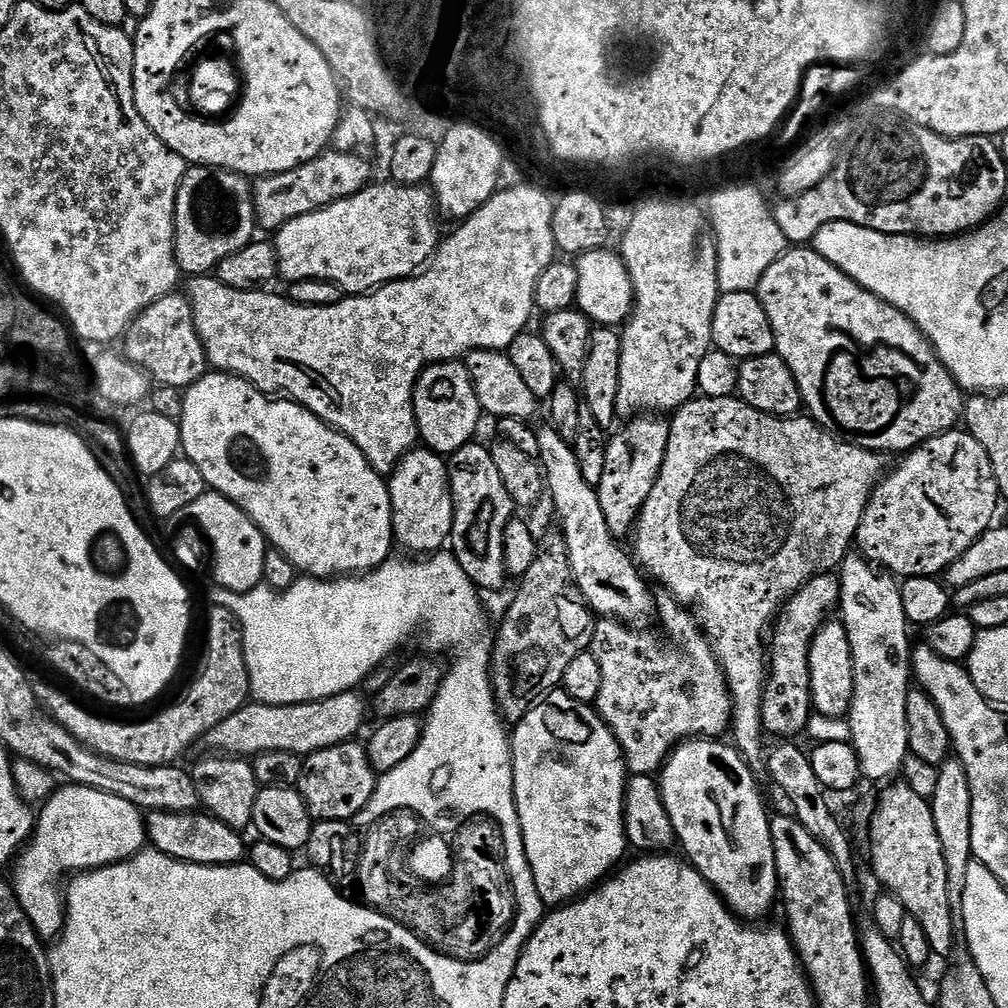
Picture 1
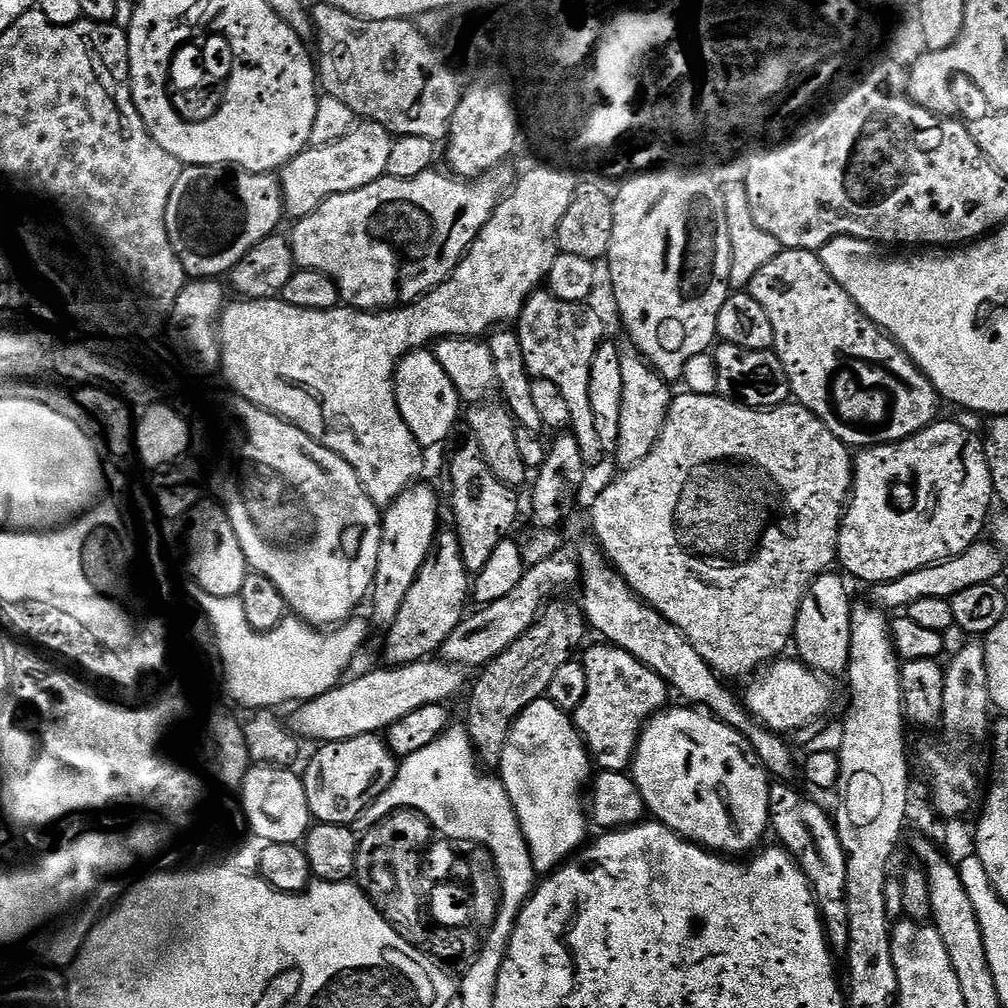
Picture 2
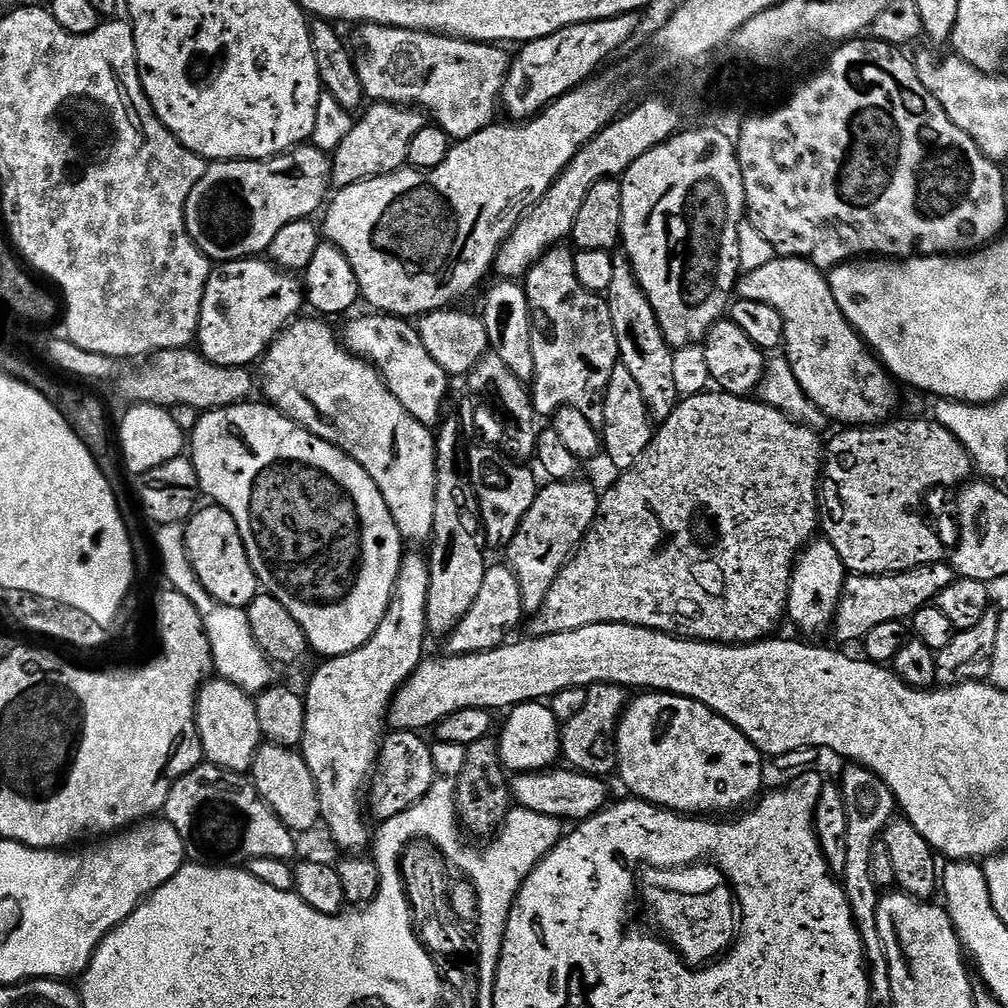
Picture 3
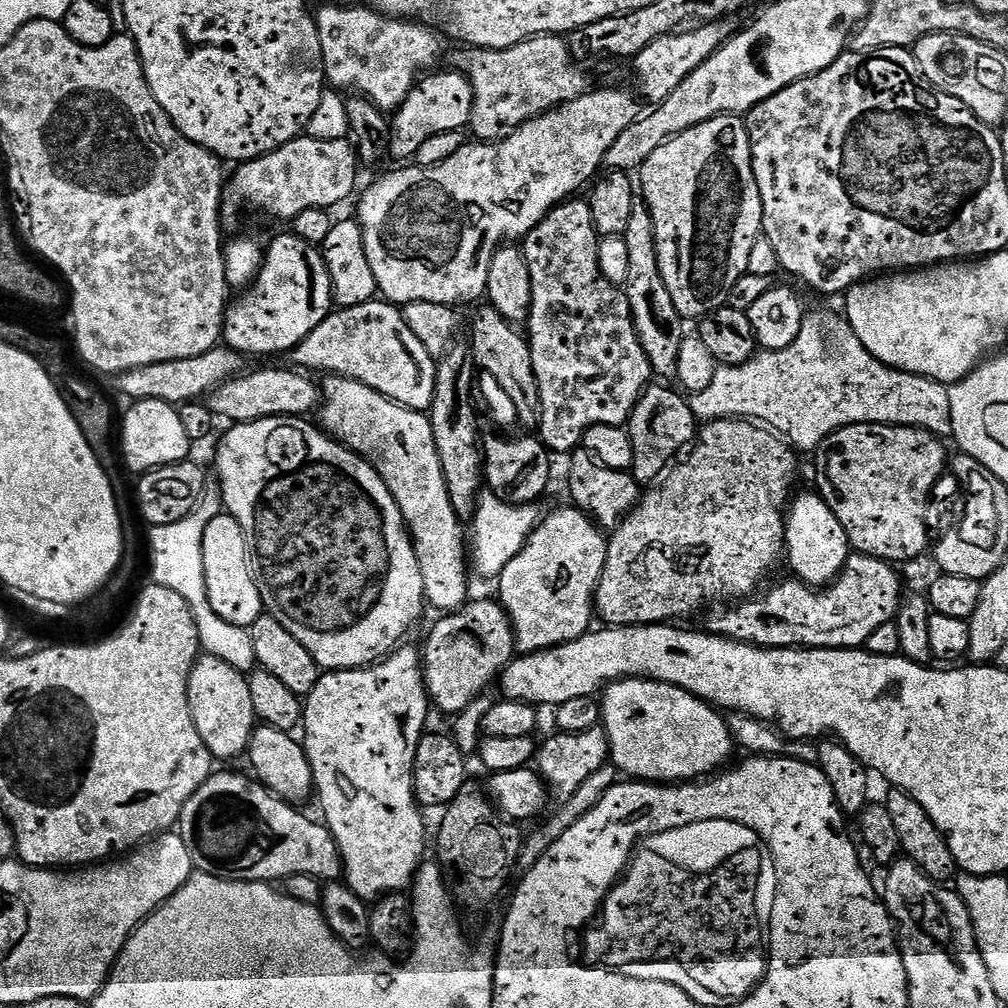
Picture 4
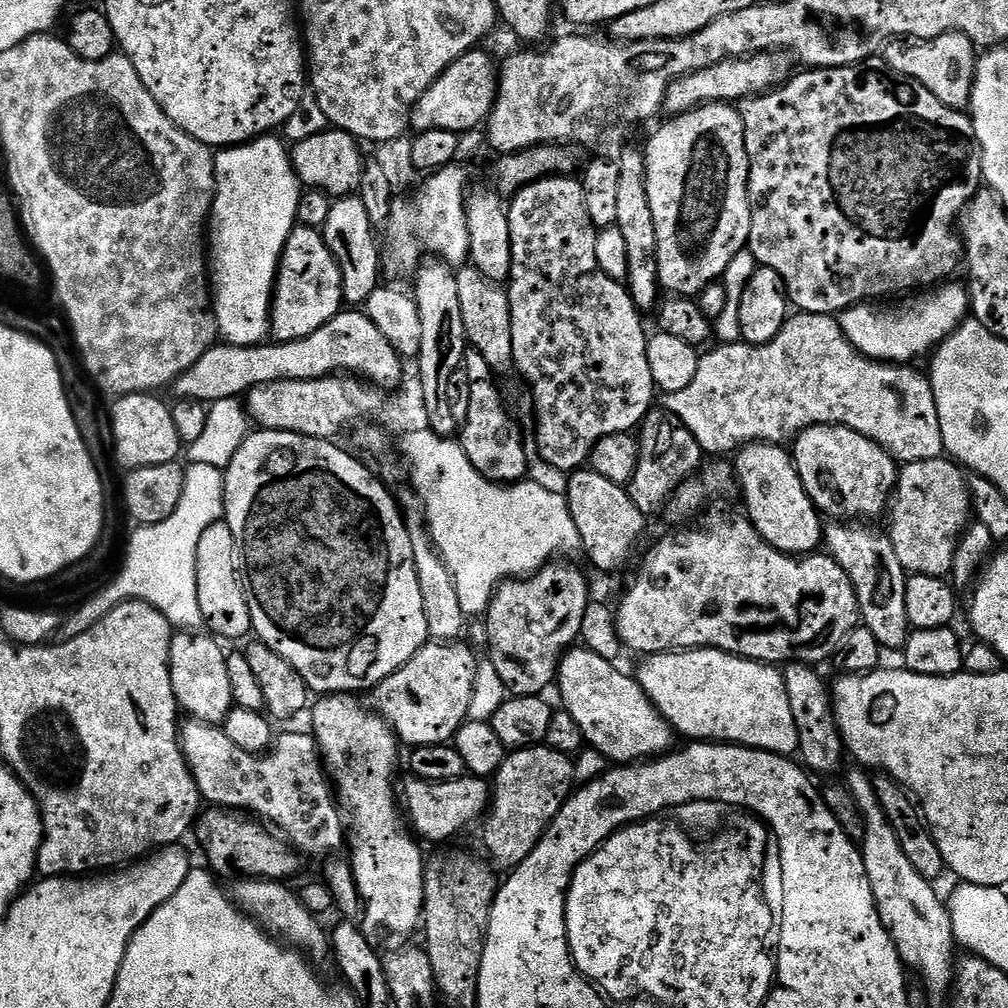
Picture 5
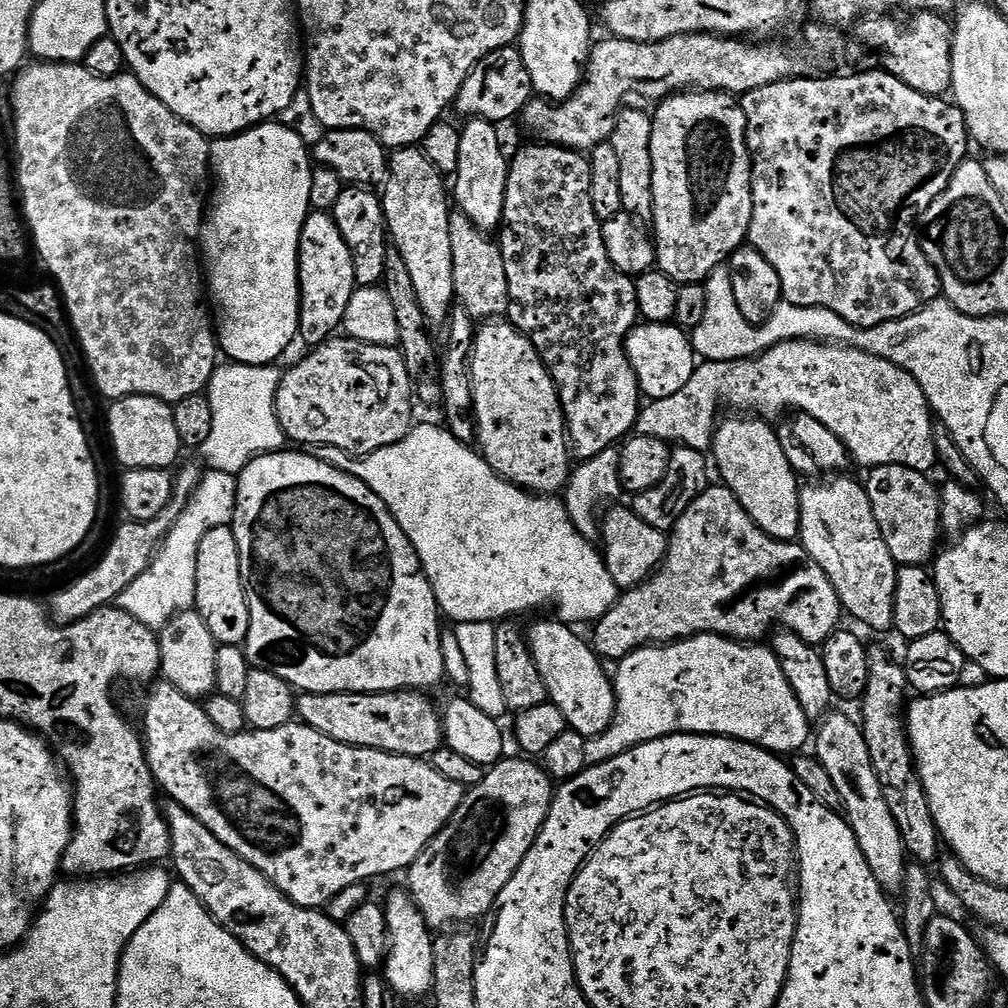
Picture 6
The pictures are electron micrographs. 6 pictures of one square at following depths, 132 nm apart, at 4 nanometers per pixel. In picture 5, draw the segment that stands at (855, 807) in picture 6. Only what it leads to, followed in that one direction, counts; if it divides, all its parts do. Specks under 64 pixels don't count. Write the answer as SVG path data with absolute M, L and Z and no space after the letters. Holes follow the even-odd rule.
M856 771L860 772L850 773L846 783L864 816L862 855L866 874L870 878L870 890L876 899L876 909L881 922L888 929L891 944L896 947L897 957L911 971L912 968L916 971L915 975L925 984L931 999L938 1002L951 993L956 979L958 945L948 905L934 894L932 881L922 878L922 874L910 866L910 858L902 854L902 846L898 846L898 834L894 834L894 826L890 826L876 797L873 777L867 771Z

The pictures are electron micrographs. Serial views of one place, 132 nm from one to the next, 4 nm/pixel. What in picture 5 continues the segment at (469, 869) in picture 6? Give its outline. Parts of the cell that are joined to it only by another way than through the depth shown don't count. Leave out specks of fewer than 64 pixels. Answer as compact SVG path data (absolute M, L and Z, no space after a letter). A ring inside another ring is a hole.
M547 746L509 751L494 777L494 787L490 792L490 811L482 820L484 848L489 852L487 855L491 863L497 869L517 868L536 849L544 831L573 791L573 757Z

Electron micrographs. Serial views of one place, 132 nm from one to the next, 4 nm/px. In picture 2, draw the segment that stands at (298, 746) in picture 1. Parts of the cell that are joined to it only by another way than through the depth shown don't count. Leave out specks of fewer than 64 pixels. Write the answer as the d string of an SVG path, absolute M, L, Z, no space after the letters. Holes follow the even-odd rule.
M440 658L383 667L357 680L349 679L312 700L303 701L297 707L300 709L294 719L296 731L313 742L335 742L371 732L380 734L394 726L394 722L422 710L424 706L449 702L464 688L465 669L459 664L445 663Z

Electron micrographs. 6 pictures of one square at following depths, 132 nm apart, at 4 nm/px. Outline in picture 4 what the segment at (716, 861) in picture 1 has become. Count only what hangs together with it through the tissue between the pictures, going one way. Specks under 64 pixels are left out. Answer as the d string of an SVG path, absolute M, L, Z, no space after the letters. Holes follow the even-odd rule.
M629 678L609 683L603 689L603 696L604 701L598 704L598 716L608 740L608 754L611 763L616 763L617 770L628 775L625 777L636 782L655 782L667 786L707 778L731 761L728 759L732 756L734 741L725 721L724 724L720 721L721 713L686 690L673 684L660 684L657 680Z

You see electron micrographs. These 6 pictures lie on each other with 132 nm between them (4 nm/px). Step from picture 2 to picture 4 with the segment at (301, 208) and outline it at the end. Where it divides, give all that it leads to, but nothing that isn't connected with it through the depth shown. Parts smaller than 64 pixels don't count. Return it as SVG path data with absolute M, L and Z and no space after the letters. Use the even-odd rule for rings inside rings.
M451 71L440 72L437 76L425 75L417 79L399 107L395 109L396 117L390 120L390 132L392 128L392 148L398 155L415 157L418 146L426 142L426 138L434 138L434 134L460 132L463 124L465 127L469 123L472 110L468 79L459 71Z

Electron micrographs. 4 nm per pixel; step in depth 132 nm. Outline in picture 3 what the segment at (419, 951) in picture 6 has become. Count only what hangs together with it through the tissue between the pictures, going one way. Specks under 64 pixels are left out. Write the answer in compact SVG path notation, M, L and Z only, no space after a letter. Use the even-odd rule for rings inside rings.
M405 551L392 601L370 642L363 644L345 656L333 656L323 661L324 665L312 676L308 692L304 696L306 706L306 730L299 751L307 762L316 780L320 814L323 823L328 823L328 832L340 848L364 848L370 844L370 828L364 821L366 816L366 793L380 758L380 745L386 735L386 717L392 706L392 699L401 686L414 674L414 670L425 659L424 639L429 639L426 602L430 598L429 557L420 552Z

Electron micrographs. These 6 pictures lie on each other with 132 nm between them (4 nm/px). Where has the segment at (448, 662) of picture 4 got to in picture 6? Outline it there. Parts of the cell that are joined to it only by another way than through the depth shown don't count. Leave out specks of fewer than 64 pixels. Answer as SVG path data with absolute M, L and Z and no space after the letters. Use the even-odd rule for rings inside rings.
M401 690L399 692L335 692L318 694L305 692L296 701L296 716L299 723L308 724L314 730L334 738L334 742L349 744L355 748L373 748L383 752L393 752L399 756L430 758L434 750L445 743L444 725L441 713L427 700L420 690Z

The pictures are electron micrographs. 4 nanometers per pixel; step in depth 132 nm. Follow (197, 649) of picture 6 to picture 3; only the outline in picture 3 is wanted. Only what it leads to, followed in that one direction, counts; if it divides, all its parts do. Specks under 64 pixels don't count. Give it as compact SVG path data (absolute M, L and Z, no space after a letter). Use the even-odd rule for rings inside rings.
M209 679L196 696L196 725L202 742L204 760L227 772L247 773L251 769L262 737L258 726L256 701L249 693L228 680Z

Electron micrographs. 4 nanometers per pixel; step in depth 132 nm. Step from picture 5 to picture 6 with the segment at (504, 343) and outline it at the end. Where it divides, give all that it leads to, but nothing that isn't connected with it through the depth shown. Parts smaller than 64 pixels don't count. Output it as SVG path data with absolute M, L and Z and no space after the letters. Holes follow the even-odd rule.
M459 210L450 215L450 254L454 254L454 290L459 307L465 308L477 322L503 317L510 304L510 286L506 282L506 262L502 258L500 245Z

